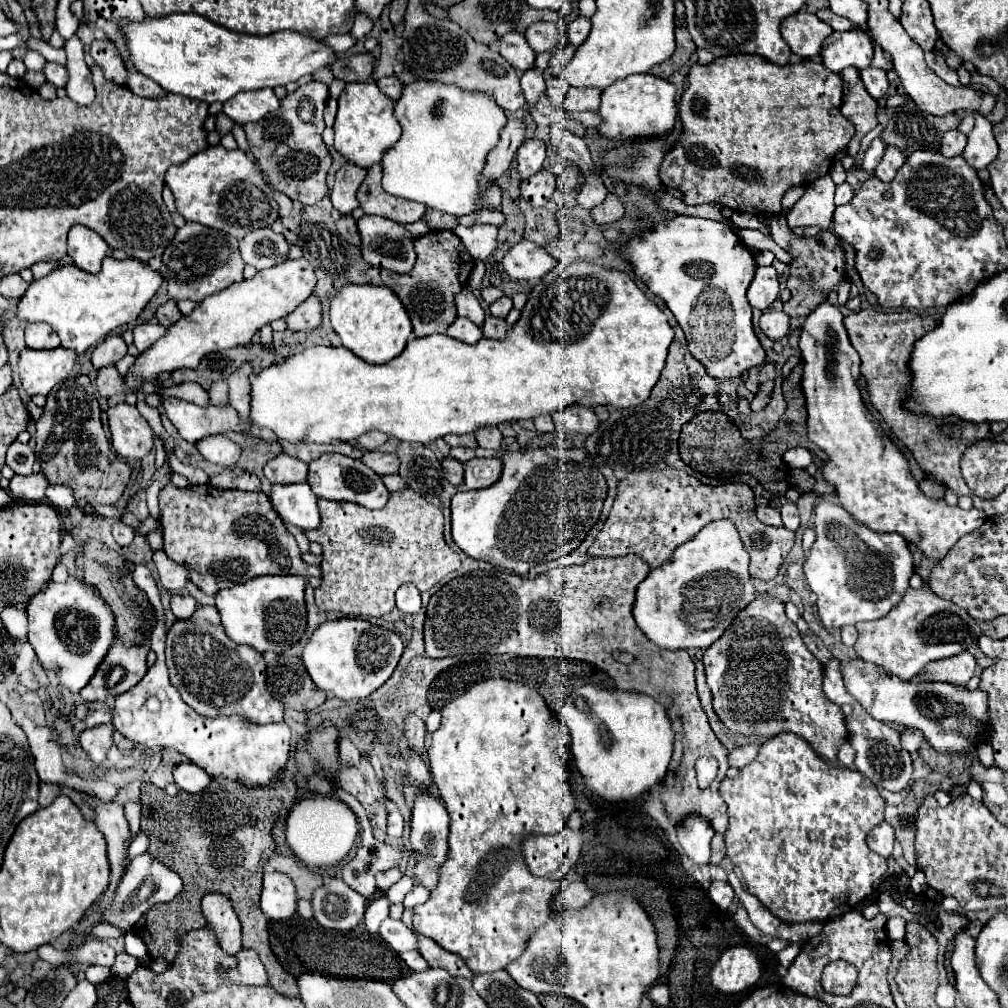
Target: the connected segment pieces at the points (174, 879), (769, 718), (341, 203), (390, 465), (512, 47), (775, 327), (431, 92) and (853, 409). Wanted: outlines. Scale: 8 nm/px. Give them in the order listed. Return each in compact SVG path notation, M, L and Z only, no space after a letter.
M141 853L141 855L137 855L137 859L133 859L127 865L127 871L125 871L121 883L119 883L119 889L117 889L117 897L115 897L113 905L105 911L105 921L111 923L111 925L117 925L123 931L127 931L137 923L137 919L149 907L153 907L155 903L173 901L181 893L181 889L183 889L183 881L175 871L171 871L159 859L153 859L153 855Z
M769 593L757 595L737 619L725 629L725 635L717 639L703 655L707 685L713 693L713 709L723 725L737 735L755 735L771 739L781 731L793 731L805 737L811 747L829 761L837 761L839 747L847 741L845 715L841 707L831 703L823 693L823 665L805 647L797 627L785 615L785 603Z
M345 163L337 171L335 185L331 189L331 203L341 215L349 215L353 209L359 207L357 189L359 189L361 181L365 179L365 173L367 173L365 169L357 167L353 163Z
M369 451L369 453L363 453L361 461L379 475L391 475L391 473L397 473L397 469L399 469L399 459L393 453Z
M511 31L511 33L505 33L501 39L499 39L499 53L517 69L517 71L527 71L533 67L533 61L535 61L535 53L533 49L529 47L527 39L523 33L517 33L517 31Z
M777 309L777 311L765 311L761 315L761 329L767 333L767 337L779 341L779 339L787 337L787 333L791 329L791 319L781 309Z
M413 81L405 85L401 99L395 103L395 117L403 129L401 139L385 153L383 165L383 189L395 197L403 197L409 201L423 203L441 213L449 213L455 217L467 215L475 211L477 199L477 181L485 167L487 153L497 145L499 133L507 123L505 111L489 99L489 95L481 95L479 91L461 91L457 85L429 83L429 81Z
M823 301L805 319L801 355L805 359L801 385L809 411L809 439L829 455L821 475L827 483L835 485L839 503L857 517L857 521L873 531L899 533L935 561L943 559L961 535L967 535L985 523L987 517L979 509L963 511L959 507L949 507L943 499L935 501L921 493L917 481L909 473L907 459L889 437L885 437L879 423L863 405L857 385L859 355L847 337L841 311L829 301Z

